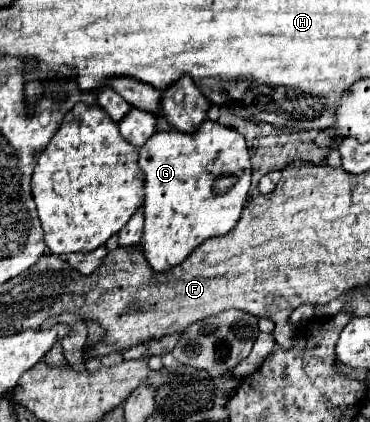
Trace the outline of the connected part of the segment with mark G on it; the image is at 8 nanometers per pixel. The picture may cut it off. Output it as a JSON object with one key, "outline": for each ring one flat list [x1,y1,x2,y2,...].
{"outline":[[207,119,195,133,179,133,175,129,155,133,139,147,139,167,145,175,145,227,141,245,155,271,167,271,169,267,179,265,203,241,223,237,235,229,251,185,249,149,245,137,235,127]]}

